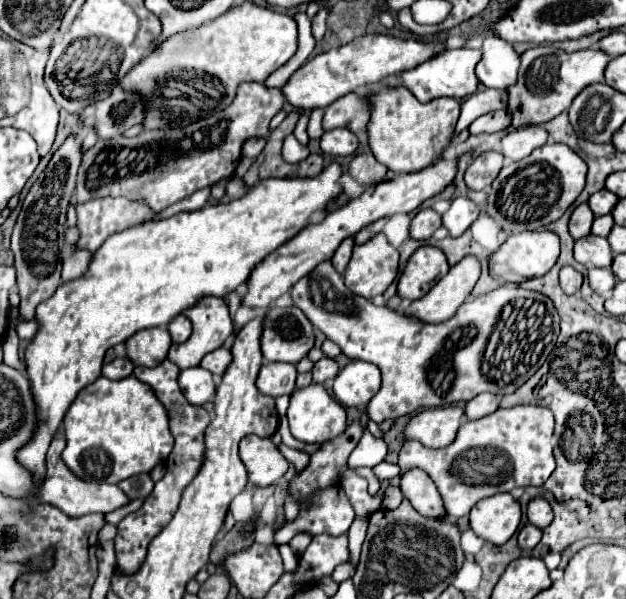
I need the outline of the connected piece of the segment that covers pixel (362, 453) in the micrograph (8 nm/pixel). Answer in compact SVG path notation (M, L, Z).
M364 408L364 412L360 418L361 424L364 428L362 438L360 442L356 444L356 448L352 450L350 458L348 458L348 466L376 466L384 460L386 456L386 444L382 438L376 438L370 434L370 430L367 427L367 421L369 419L367 408Z

